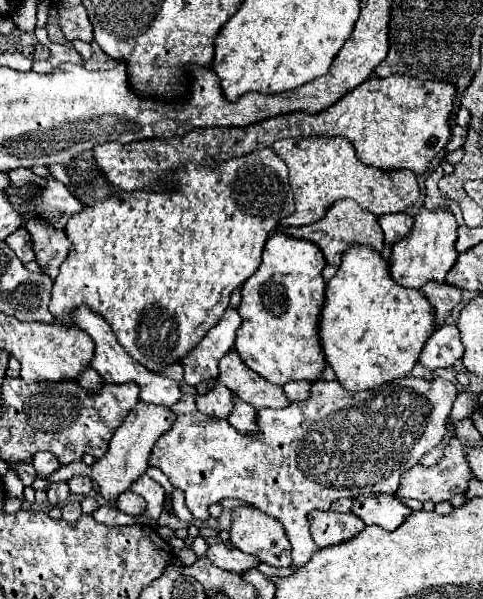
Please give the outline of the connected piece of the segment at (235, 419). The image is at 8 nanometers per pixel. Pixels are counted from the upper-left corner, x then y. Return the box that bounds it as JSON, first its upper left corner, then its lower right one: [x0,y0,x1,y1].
[228,392,258,434]

